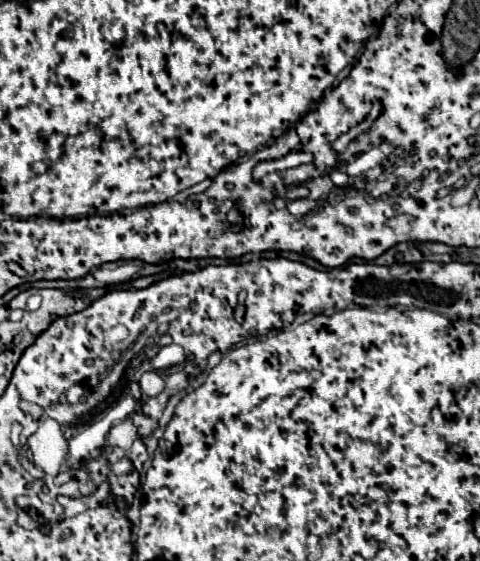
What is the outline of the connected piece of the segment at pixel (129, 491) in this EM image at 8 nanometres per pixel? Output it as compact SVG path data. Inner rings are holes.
M135 470L135 472L126 476L113 476L109 483L112 485L112 494L122 497L126 506L130 506L140 485L140 473Z

